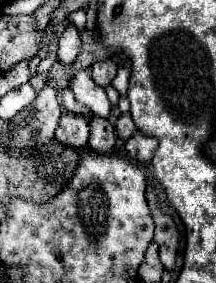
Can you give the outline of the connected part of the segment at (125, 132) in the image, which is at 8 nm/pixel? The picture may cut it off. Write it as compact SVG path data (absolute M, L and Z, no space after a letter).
M124 114L124 116L118 118L116 132L118 132L118 138L122 138L122 140L128 140L128 138L134 136L134 132L136 132L136 124L134 124L134 120L132 120L130 114Z

